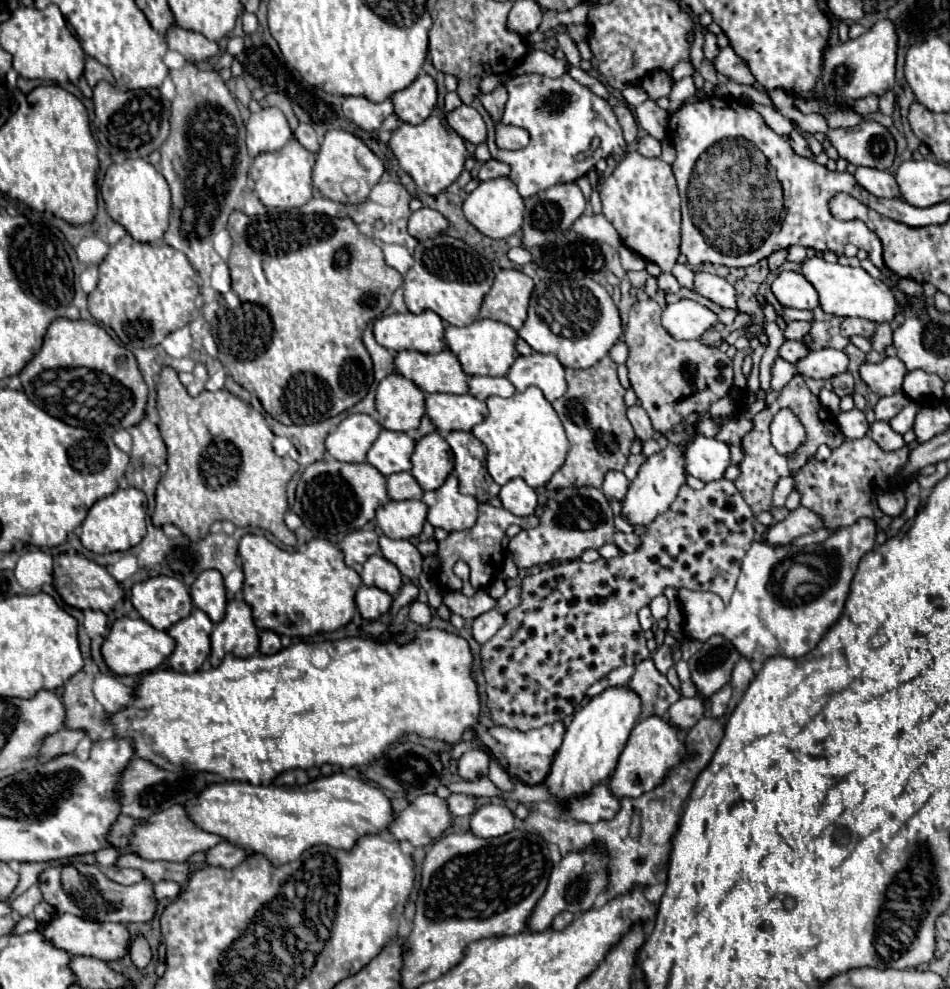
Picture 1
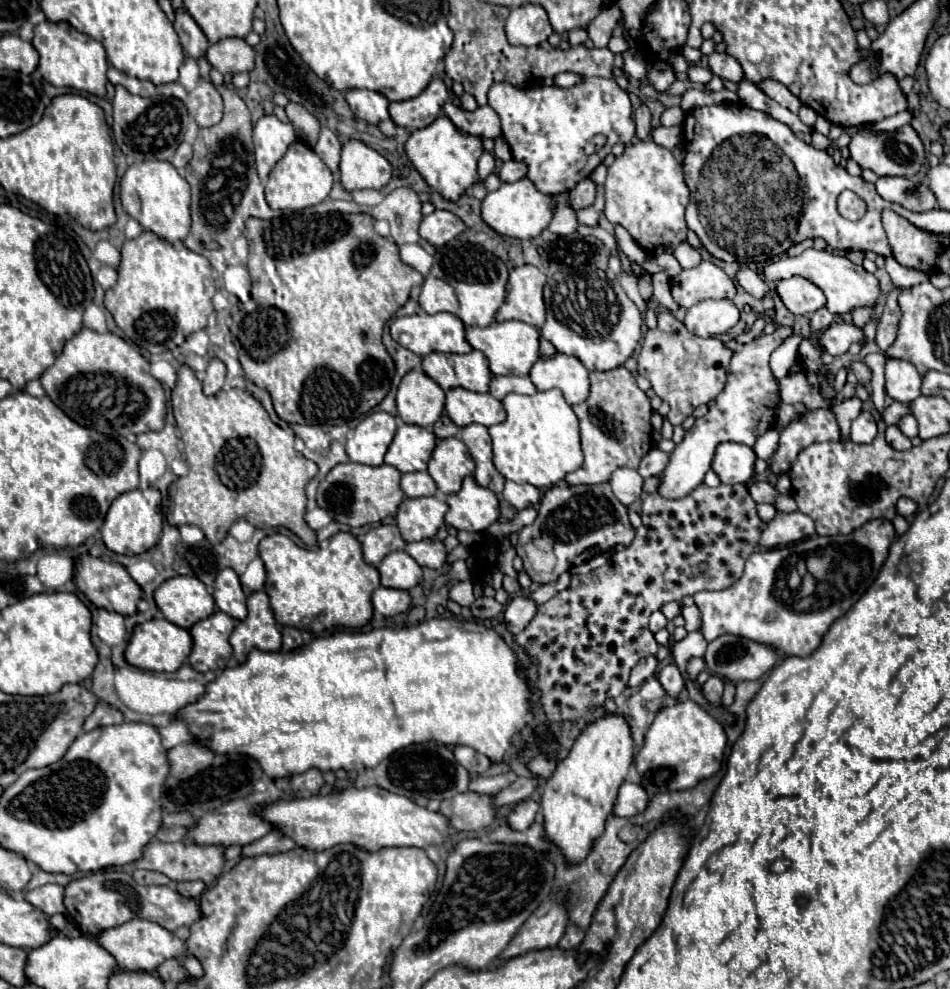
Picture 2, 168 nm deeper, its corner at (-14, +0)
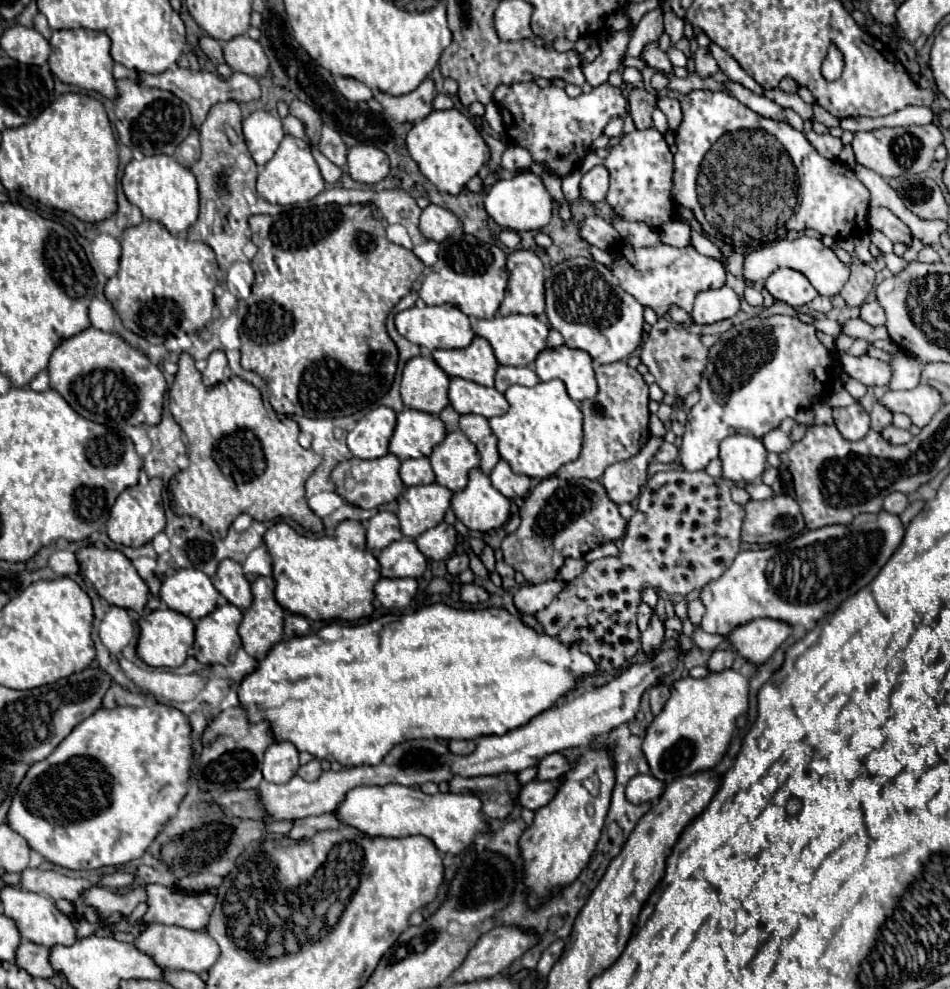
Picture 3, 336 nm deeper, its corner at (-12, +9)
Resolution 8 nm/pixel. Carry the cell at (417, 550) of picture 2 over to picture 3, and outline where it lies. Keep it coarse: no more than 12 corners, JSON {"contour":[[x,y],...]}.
{"contour":[[448,523],[422,533],[418,549],[432,561],[448,559],[456,529]]}

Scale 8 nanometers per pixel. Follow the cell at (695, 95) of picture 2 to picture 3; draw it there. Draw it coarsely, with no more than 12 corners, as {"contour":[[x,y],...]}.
{"contour":[[726,83],[730,93],[768,119],[784,119],[784,109],[740,83]]}

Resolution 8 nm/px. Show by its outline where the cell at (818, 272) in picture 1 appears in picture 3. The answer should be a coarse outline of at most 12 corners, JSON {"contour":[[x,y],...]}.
{"contour":[[780,239],[744,255],[742,275],[764,283],[796,269],[826,297],[850,269],[820,239]]}

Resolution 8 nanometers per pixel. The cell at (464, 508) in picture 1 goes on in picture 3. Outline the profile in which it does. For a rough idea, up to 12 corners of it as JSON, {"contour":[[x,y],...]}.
{"contour":[[472,469],[452,509],[482,533],[510,519],[510,501],[490,477]]}

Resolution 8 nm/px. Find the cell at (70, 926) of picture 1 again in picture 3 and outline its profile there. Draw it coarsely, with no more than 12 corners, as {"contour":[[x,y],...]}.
{"contour":[[148,925],[136,947],[168,969],[208,971],[216,941],[206,931]]}

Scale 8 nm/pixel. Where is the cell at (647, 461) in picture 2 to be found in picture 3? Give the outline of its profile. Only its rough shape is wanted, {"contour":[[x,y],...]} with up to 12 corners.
{"contour":[[664,443],[654,461],[672,463],[678,457],[674,443]]}

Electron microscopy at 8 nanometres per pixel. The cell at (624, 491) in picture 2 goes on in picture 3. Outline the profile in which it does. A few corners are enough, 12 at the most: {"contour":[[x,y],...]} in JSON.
{"contour":[[664,437],[604,471],[604,489],[616,503],[632,503],[646,483],[648,463]]}

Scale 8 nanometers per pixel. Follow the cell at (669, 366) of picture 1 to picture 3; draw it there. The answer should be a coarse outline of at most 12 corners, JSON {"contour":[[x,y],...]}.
{"contour":[[660,317],[640,359],[666,395],[700,383],[700,335]]}

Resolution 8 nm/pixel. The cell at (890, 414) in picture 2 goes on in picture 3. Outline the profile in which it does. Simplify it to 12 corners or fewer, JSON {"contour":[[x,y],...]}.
{"contour":[[874,403],[870,429],[882,431],[892,423],[892,413]]}

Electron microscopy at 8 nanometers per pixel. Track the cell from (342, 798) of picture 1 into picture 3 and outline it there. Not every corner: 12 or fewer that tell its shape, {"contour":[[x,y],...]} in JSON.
{"contour":[[398,783],[348,791],[336,815],[370,837],[466,851],[490,833],[476,795]]}

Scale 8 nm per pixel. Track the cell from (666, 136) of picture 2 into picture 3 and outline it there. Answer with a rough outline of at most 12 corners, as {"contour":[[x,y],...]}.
{"contour":[[658,99],[658,109],[668,117],[672,131],[682,123],[680,101]]}

